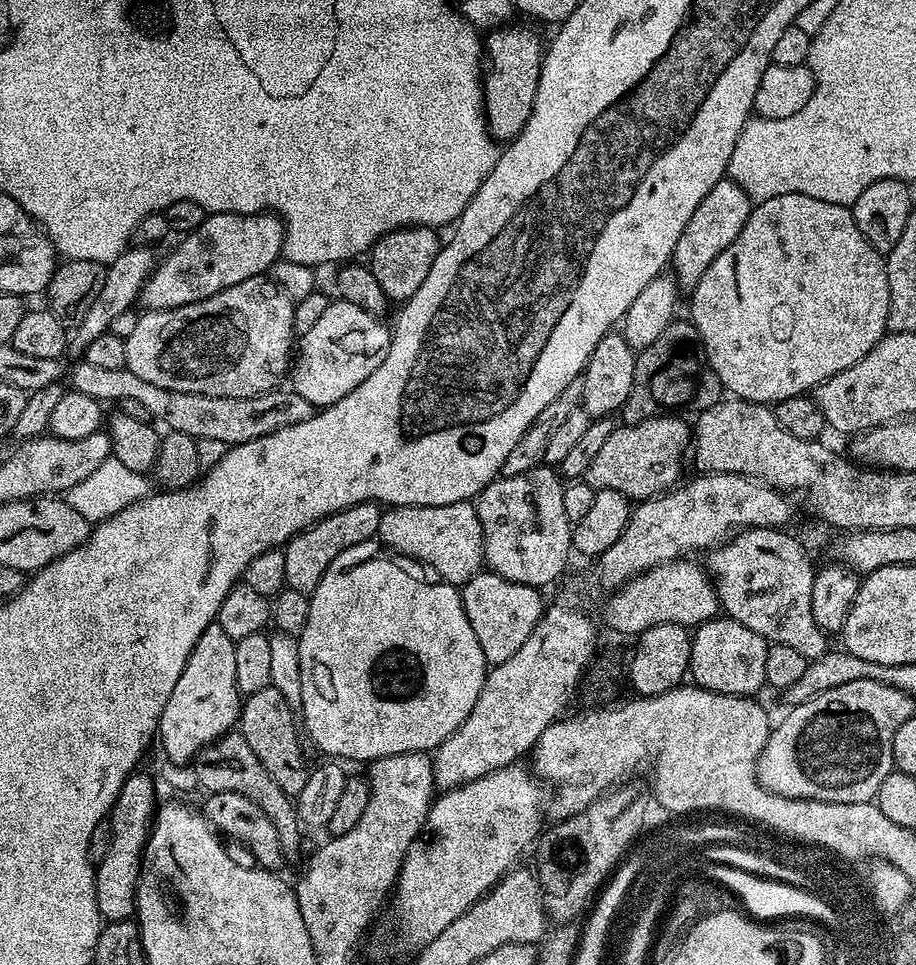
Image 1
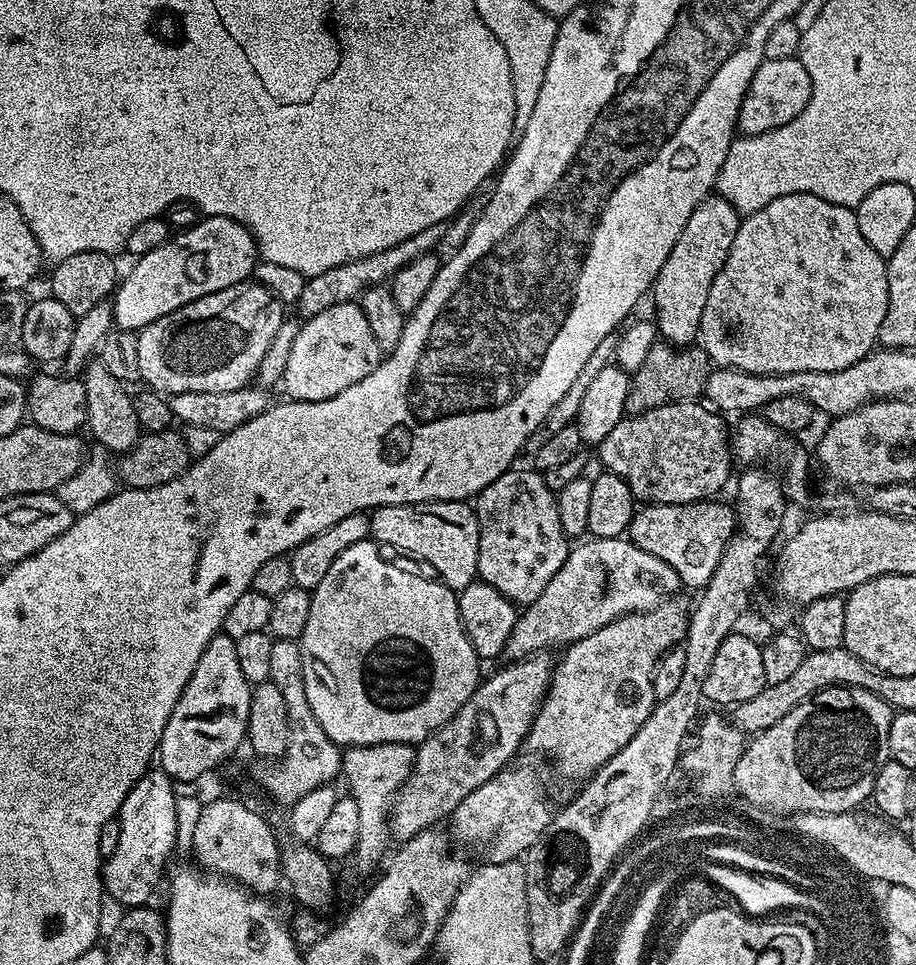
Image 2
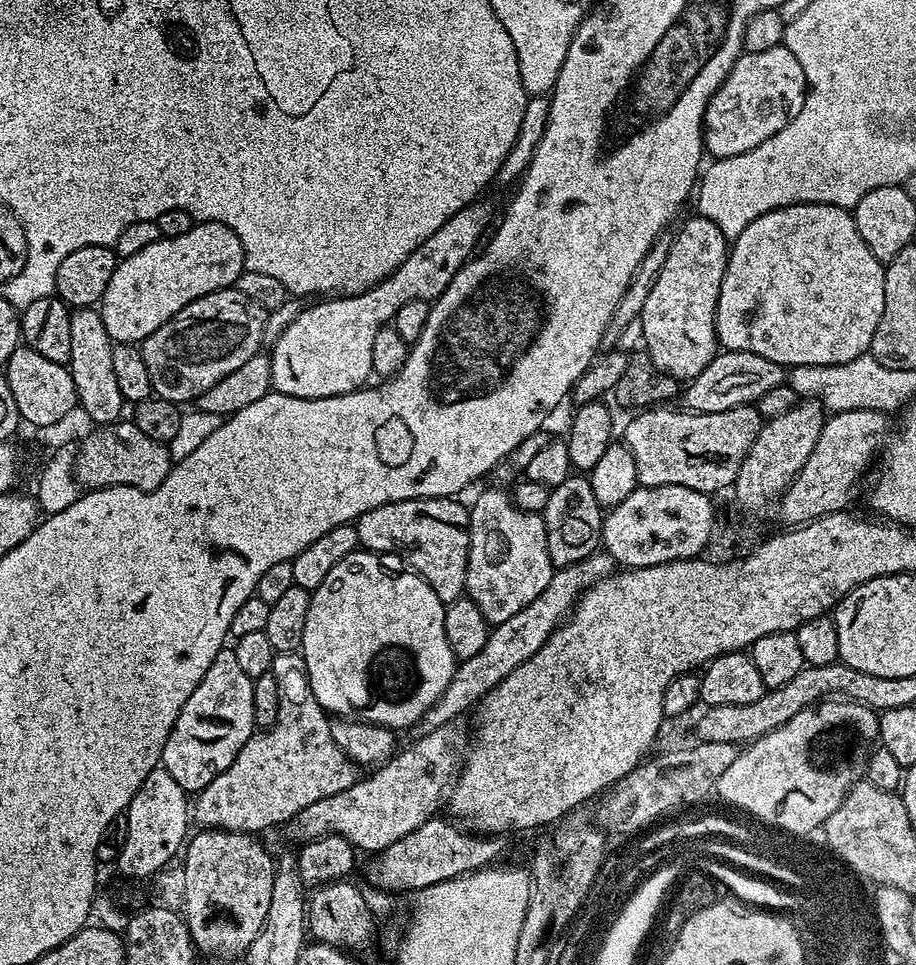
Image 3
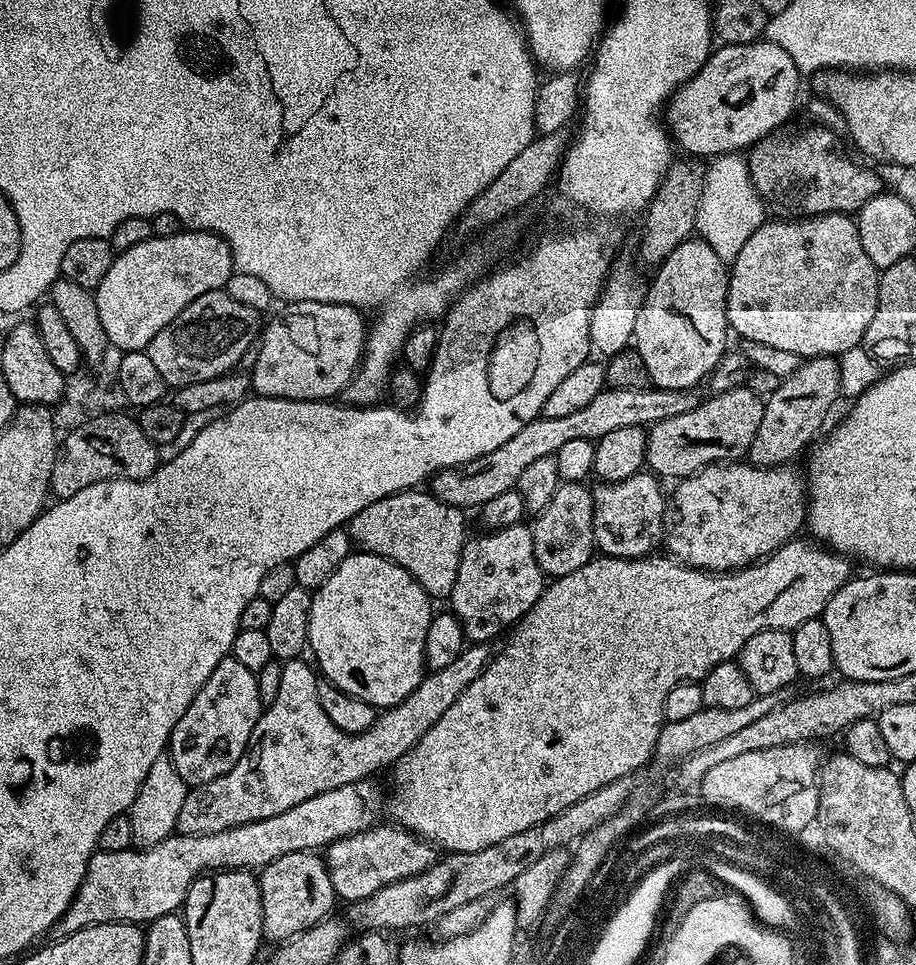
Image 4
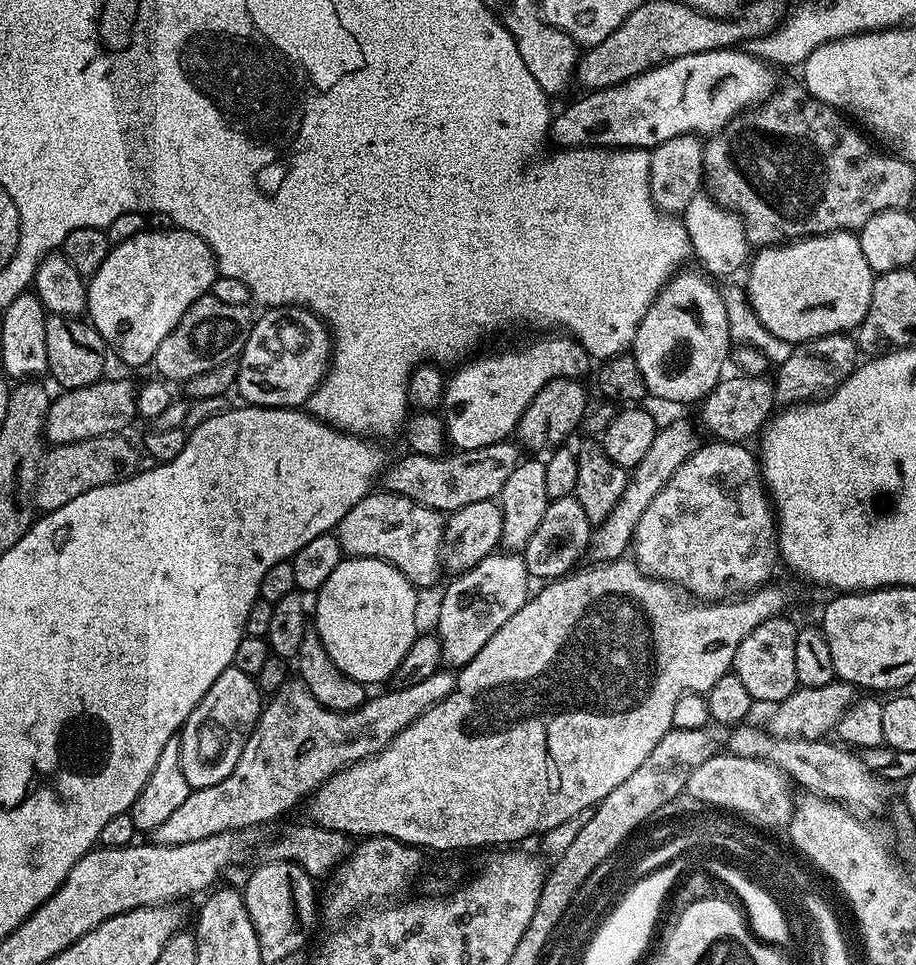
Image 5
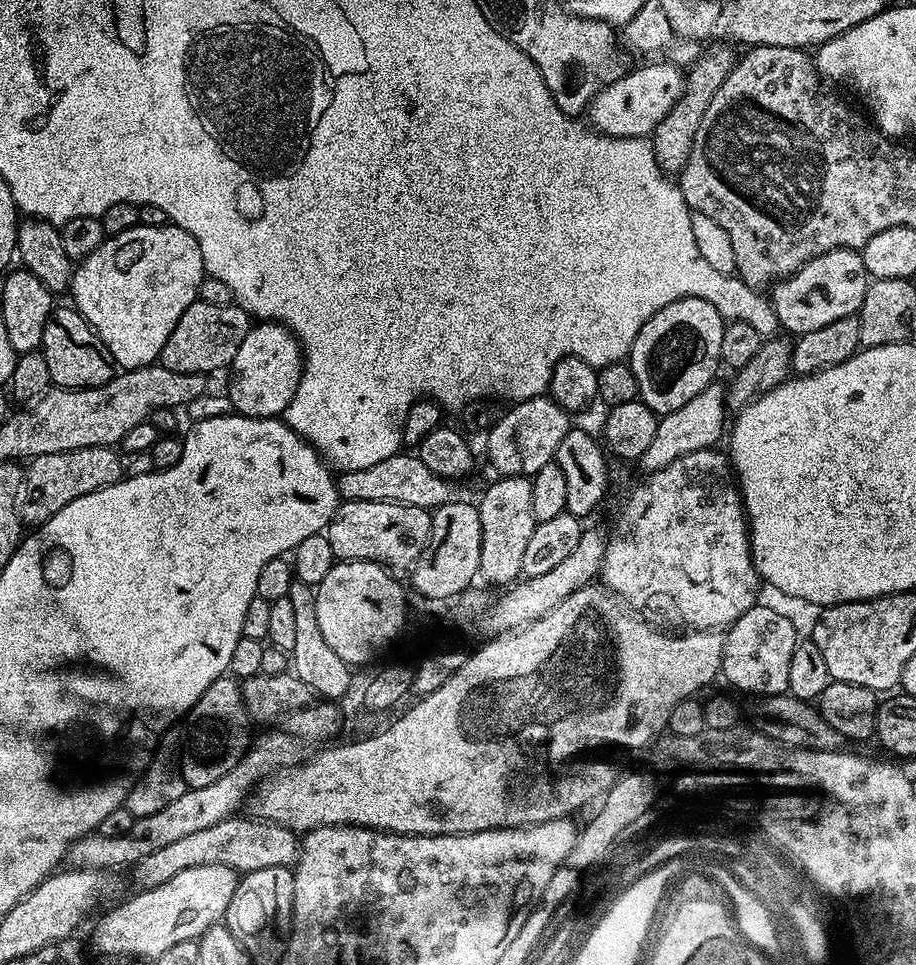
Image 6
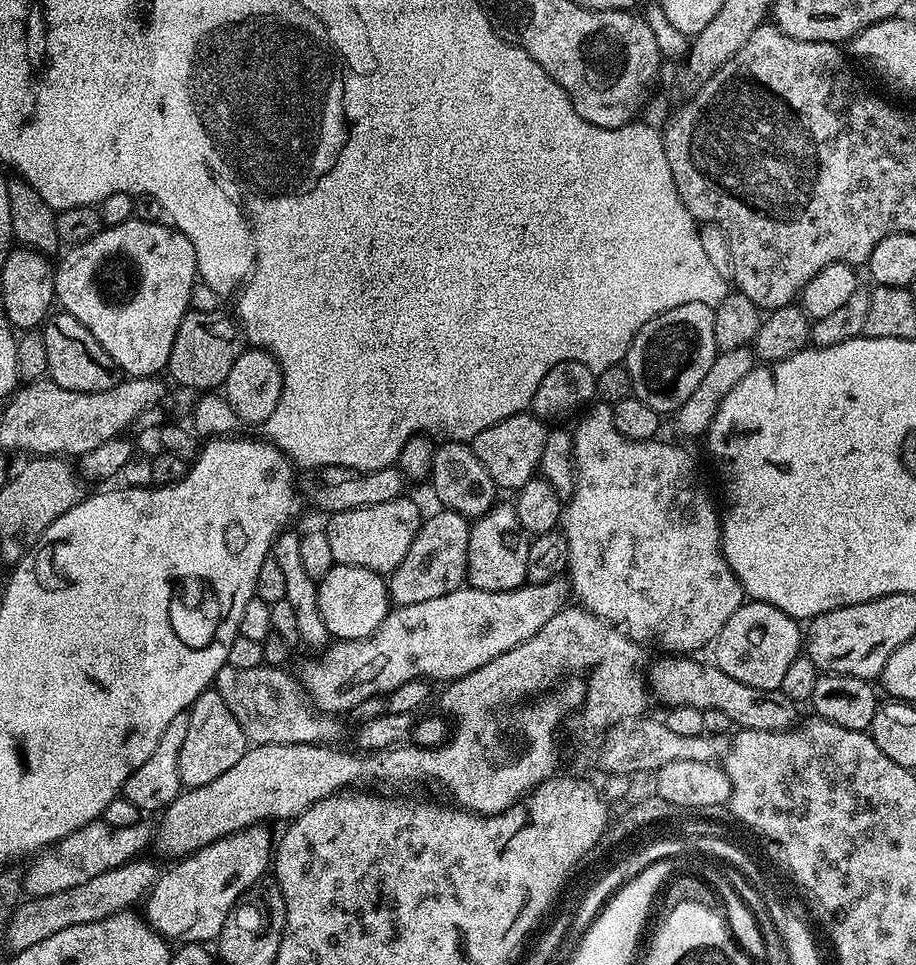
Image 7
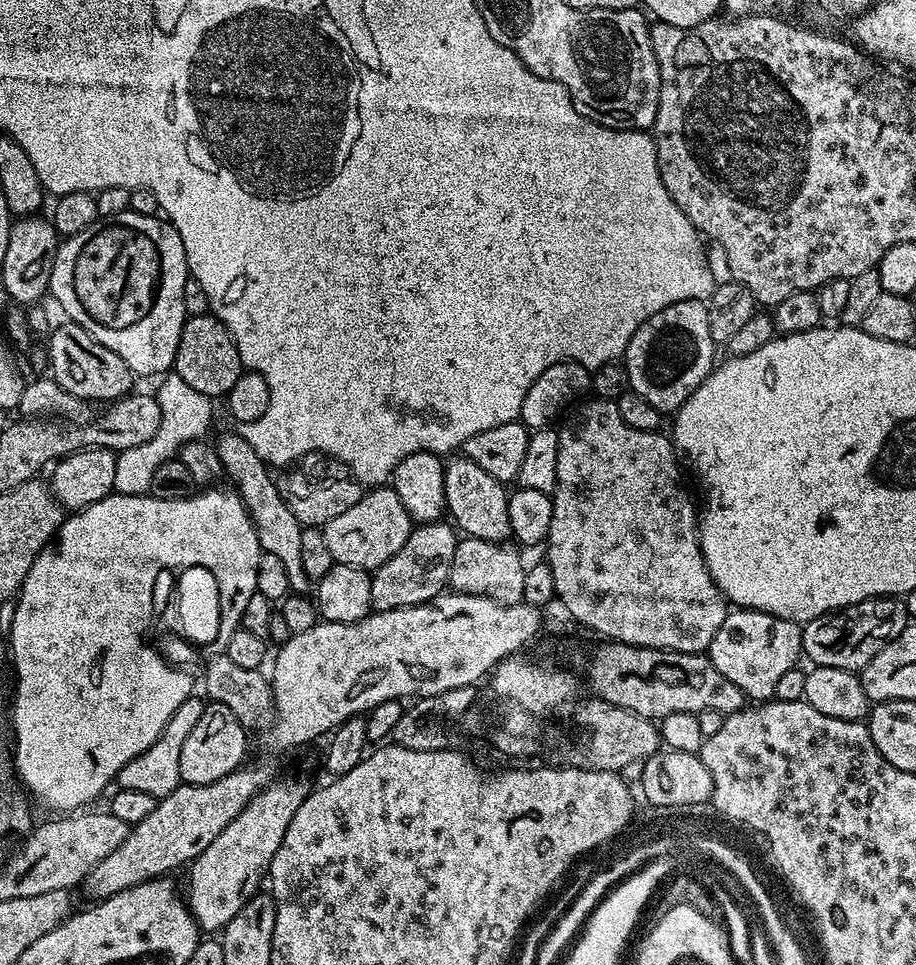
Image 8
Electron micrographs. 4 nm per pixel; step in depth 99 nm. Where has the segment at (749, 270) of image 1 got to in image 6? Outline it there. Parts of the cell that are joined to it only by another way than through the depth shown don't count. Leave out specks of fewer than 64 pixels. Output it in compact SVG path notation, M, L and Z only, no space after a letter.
M835 248L806 262L793 276L779 281L770 292L772 309L781 329L789 333L819 330L821 326L830 326L830 322L838 322L838 318L857 315L869 283L863 255L850 248Z

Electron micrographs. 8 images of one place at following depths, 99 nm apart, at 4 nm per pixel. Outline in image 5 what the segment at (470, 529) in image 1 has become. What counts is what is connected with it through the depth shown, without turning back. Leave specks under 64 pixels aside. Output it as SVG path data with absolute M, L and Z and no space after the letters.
M373 490L350 509L334 529L345 557L384 560L399 570L417 589L428 588L442 573L440 547L444 541L445 517L397 492Z

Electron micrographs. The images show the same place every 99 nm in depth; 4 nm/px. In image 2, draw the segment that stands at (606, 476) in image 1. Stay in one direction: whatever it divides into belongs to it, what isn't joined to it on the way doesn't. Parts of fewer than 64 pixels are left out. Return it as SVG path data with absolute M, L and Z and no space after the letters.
M667 404L643 412L641 416L625 415L598 446L600 460L604 463L603 471L622 478L626 486L630 486L633 497L644 504L698 504L715 497L712 495L722 491L727 486L728 479L729 484L733 479L734 453L730 443L729 425L724 425L725 417L701 404Z

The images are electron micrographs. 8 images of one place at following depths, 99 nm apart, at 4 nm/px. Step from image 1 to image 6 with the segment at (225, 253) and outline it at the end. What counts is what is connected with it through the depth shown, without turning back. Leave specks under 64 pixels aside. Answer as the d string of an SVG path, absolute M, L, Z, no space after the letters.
M171 222L160 226L139 223L130 230L122 230L122 234L107 237L94 254L75 265L71 303L99 334L106 350L110 350L112 359L121 369L146 367L159 361L166 338L170 338L170 334L174 334L174 326L178 326L178 318L182 318L188 307L196 303L205 275L202 250L189 232Z

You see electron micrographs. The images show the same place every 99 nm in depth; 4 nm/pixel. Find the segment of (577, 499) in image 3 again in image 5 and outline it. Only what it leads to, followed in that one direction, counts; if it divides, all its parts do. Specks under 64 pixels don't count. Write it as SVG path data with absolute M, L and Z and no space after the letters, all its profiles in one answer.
M575 495L549 500L546 514L542 514L542 523L538 530L534 530L534 534L530 534L530 542L526 542L522 549L529 577L536 579L537 576L540 582L551 582L567 576L583 561L580 559L585 559L593 531L594 526L586 518L586 510L582 510Z

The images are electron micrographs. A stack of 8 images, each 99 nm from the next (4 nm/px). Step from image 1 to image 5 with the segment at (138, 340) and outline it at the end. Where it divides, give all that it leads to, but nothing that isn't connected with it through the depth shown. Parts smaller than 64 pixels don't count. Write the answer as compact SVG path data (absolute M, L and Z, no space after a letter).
M211 294L198 298L186 314L182 314L182 322L166 334L162 346L158 346L154 368L165 381L185 382L195 375L204 374L216 366L222 366L227 359L239 357L246 346L246 338L252 329L254 312L248 306L229 306L226 302L218 302Z

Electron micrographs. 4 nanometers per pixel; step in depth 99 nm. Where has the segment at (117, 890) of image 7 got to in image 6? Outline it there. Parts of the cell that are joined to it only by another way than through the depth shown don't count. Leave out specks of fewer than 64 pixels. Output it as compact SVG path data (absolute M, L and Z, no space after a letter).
M237 814L228 817L214 826L206 826L206 830L198 830L178 842L170 842L170 846L162 846L162 850L154 850L150 858L142 858L138 863L131 865L132 880L137 889L143 890L162 886L162 882L170 882L178 870L186 870L194 866L217 864L230 866L238 874L266 870L266 866L282 866L283 868L295 865L298 855L298 836L289 828L283 828L270 820L258 820L248 814Z

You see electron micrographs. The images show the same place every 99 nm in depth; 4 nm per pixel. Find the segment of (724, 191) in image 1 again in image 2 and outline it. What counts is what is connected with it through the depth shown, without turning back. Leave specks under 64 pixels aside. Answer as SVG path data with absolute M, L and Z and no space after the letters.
M710 194L690 214L690 222L682 226L674 250L662 262L662 270L656 276L656 282L650 289L650 300L656 307L654 323L657 333L673 346L688 346L699 337L702 310L706 306L706 294L714 286L718 270L734 246L734 238L740 229L741 213L736 211L726 198L719 194Z

